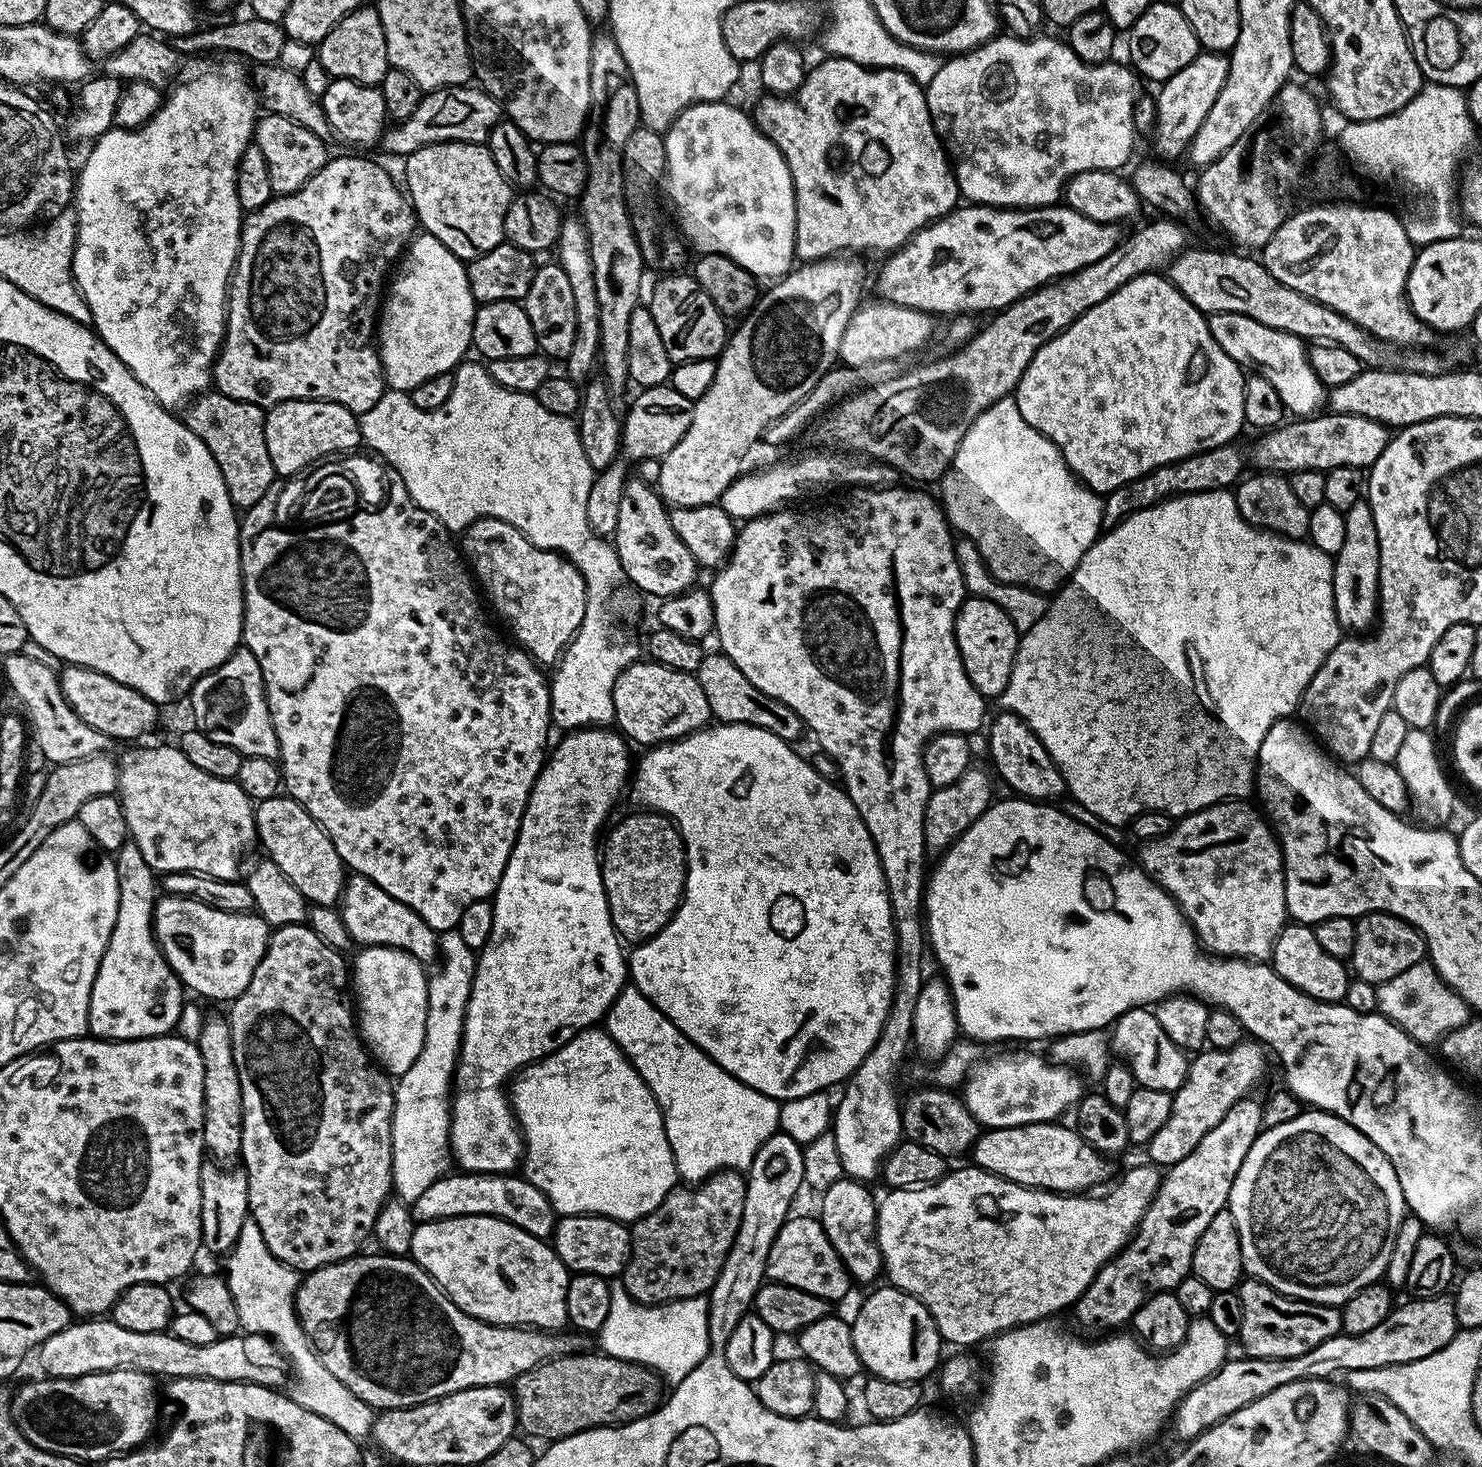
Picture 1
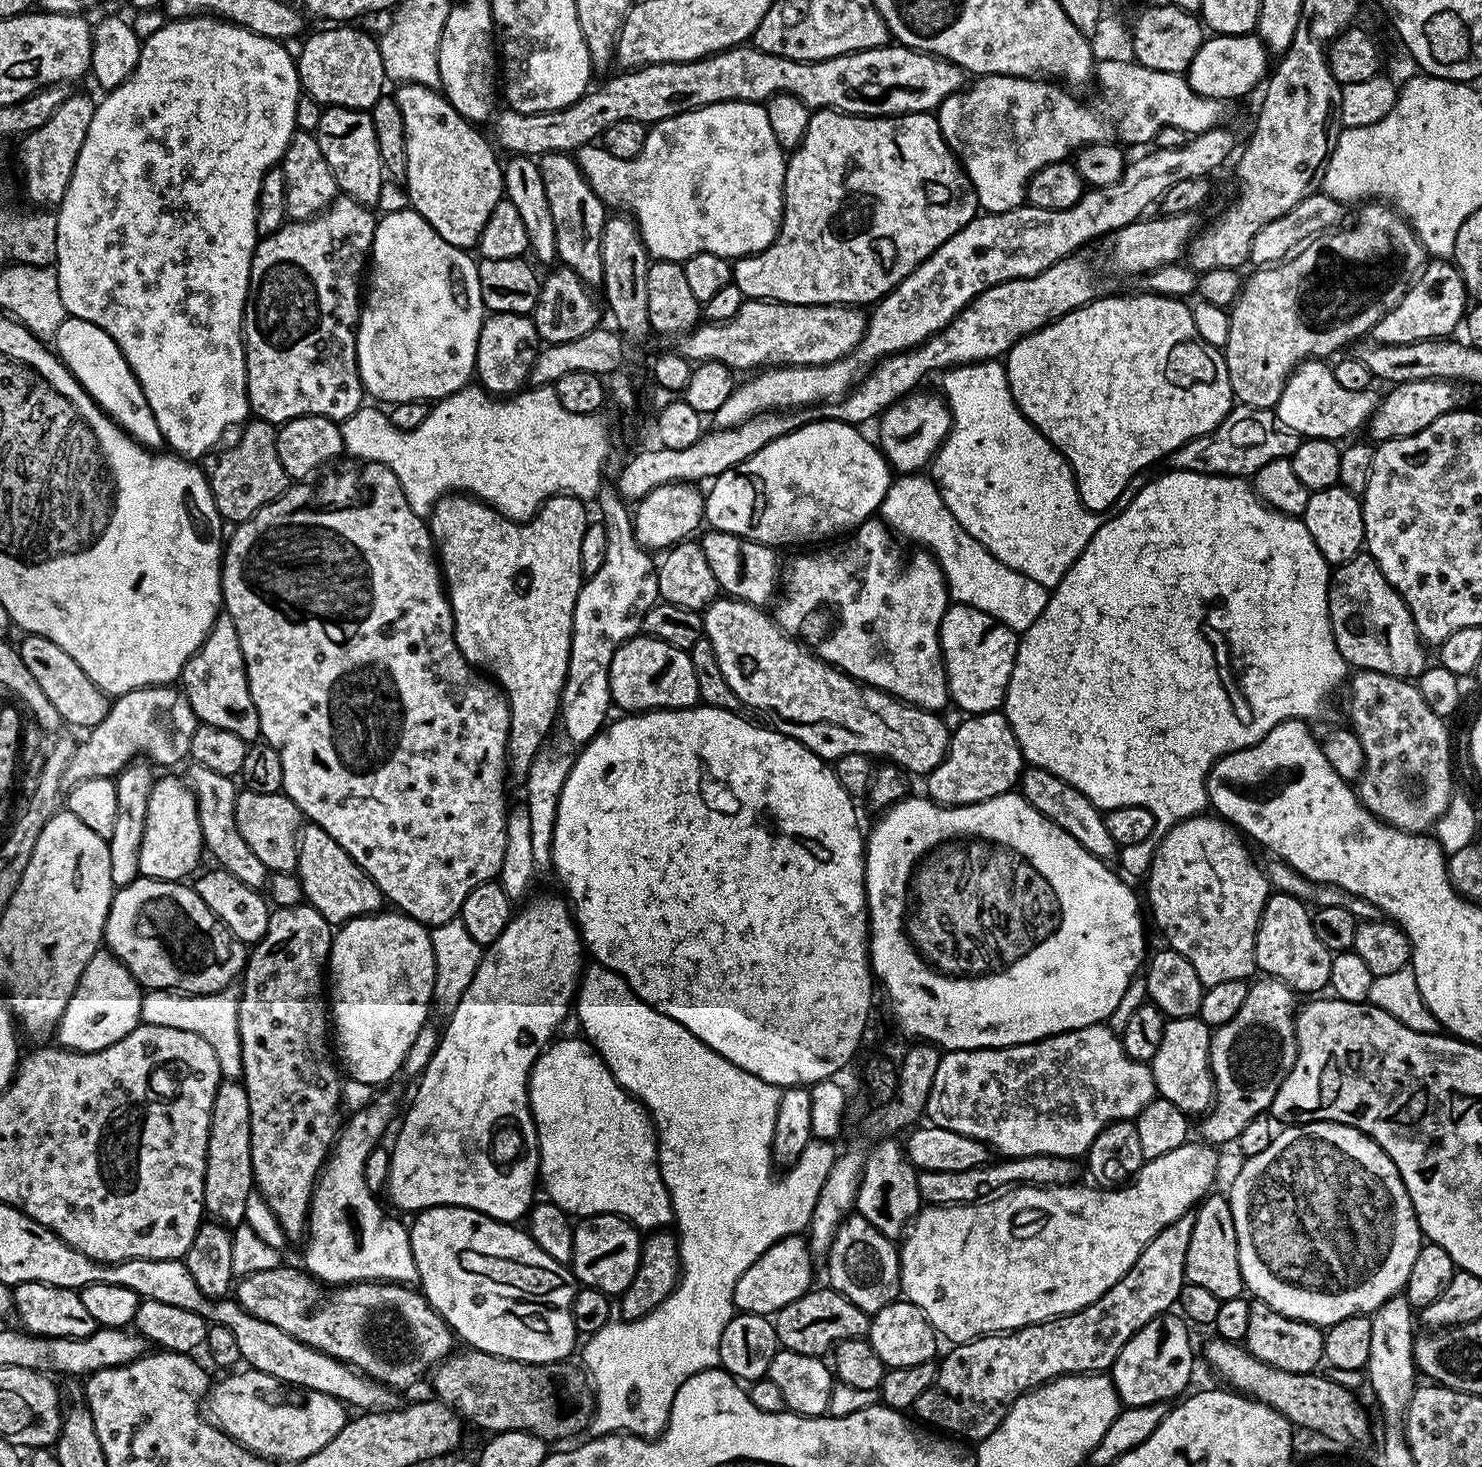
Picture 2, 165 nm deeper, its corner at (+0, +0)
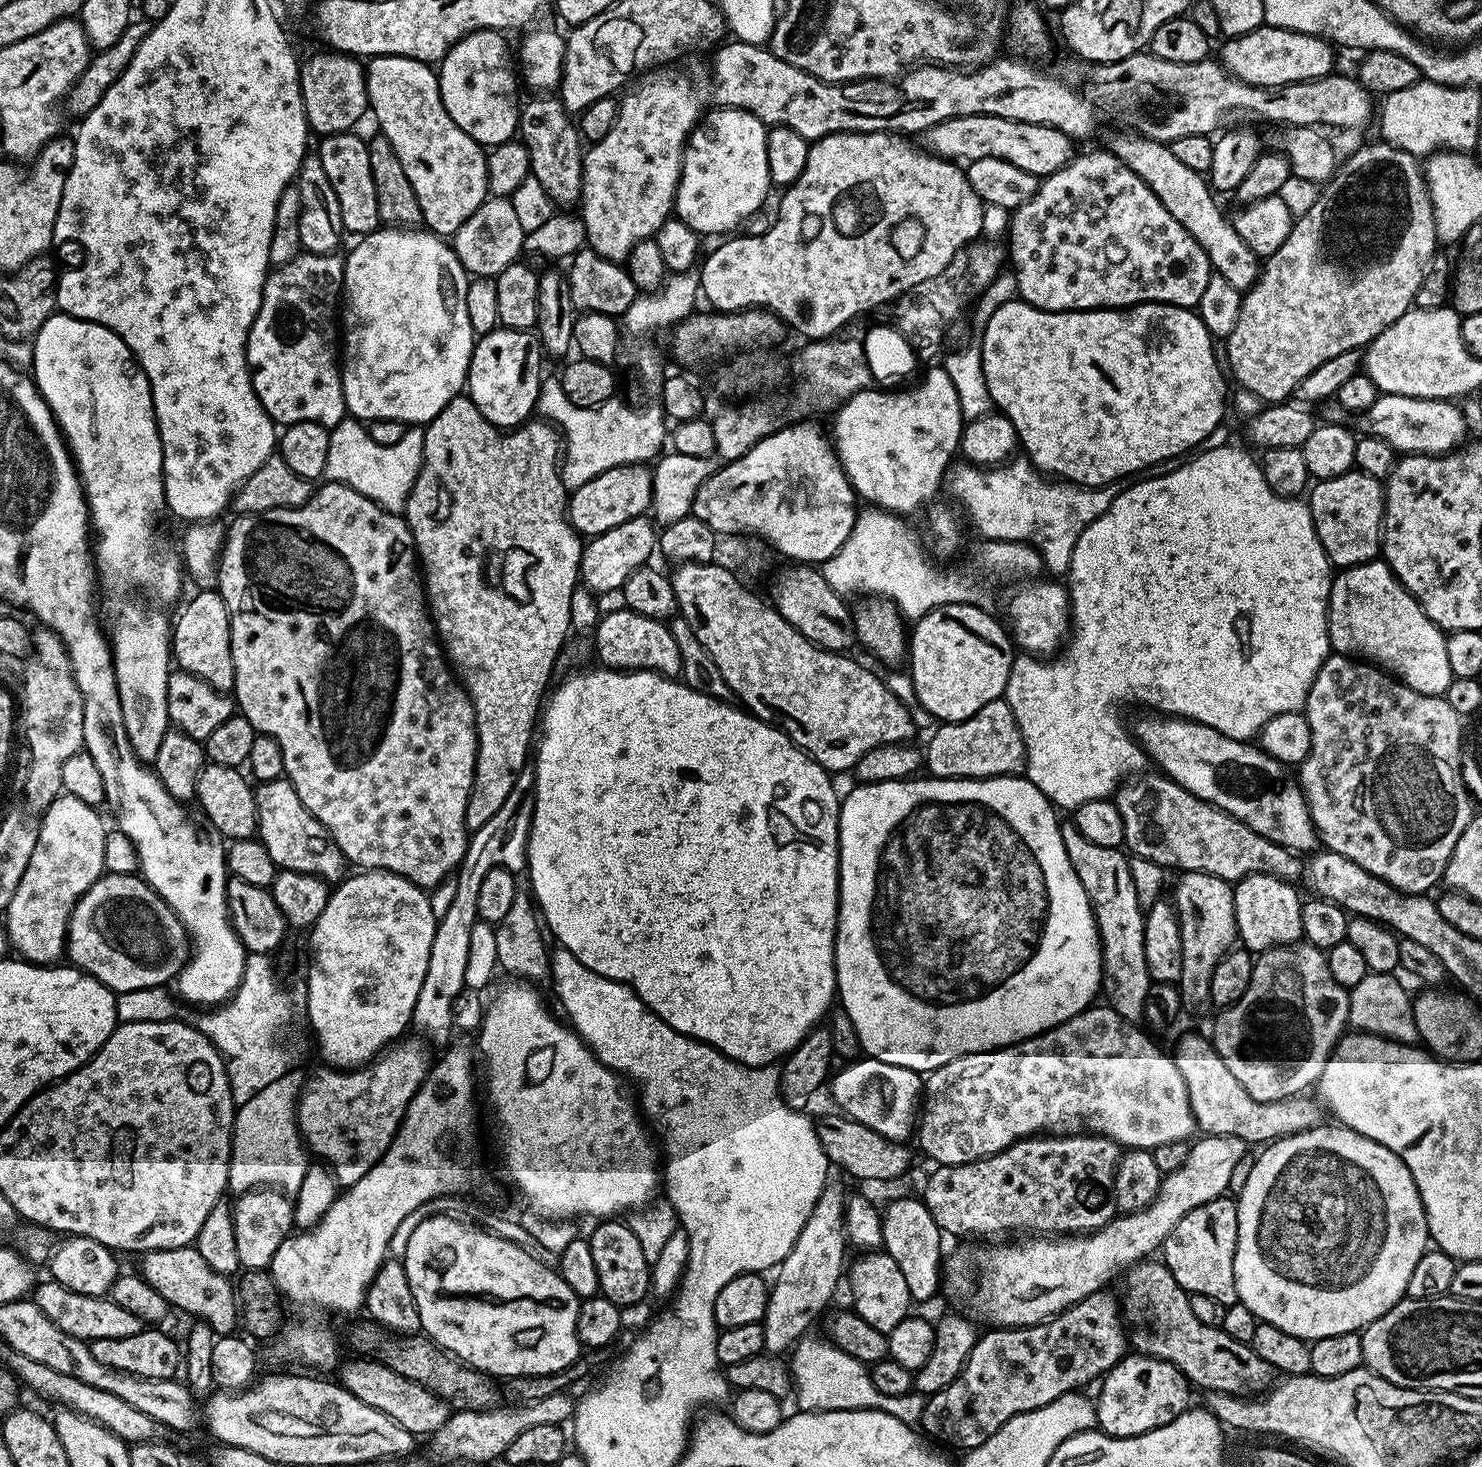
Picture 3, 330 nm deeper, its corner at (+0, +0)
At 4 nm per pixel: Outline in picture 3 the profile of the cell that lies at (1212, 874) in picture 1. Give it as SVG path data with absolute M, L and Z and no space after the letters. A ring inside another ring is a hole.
M1185 872L1179 878L1174 907L1180 919L1182 938L1182 974L1178 981L1180 1007L1185 1013L1200 1012L1210 1004L1208 995L1214 966L1218 966L1220 959L1232 951L1238 940L1233 885L1205 872Z

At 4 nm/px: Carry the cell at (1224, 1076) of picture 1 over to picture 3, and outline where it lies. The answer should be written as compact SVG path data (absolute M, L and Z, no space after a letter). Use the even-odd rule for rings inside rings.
M1307 942L1287 944L1271 948L1255 957L1254 974L1250 974L1250 986L1246 994L1219 1013L1216 1020L1214 1043L1218 1054L1226 1062L1230 1074L1242 1082L1246 1094L1263 1104L1275 1100L1287 1100L1289 1096L1301 1095L1317 1083L1332 1055L1340 1037L1345 1035L1348 1024L1349 989L1334 982L1330 974L1327 955Z

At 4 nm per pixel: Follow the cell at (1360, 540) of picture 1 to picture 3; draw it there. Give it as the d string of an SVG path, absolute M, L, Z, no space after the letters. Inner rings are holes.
M1383 559L1367 560L1365 564L1356 564L1352 568L1345 568L1337 571L1332 577L1332 589L1328 595L1328 643L1333 653L1350 656L1361 662L1367 662L1393 676L1406 686L1418 690L1422 694L1431 696L1444 696L1447 693L1450 682L1454 679L1450 670L1450 661L1446 658L1445 633L1430 619L1422 610L1420 603L1406 591L1400 584L1399 578L1392 573L1392 567L1385 564Z

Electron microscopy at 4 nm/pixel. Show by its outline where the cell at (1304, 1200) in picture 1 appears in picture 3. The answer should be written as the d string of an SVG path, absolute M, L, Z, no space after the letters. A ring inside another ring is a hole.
M1324 1127L1308 1128L1267 1145L1261 1151L1264 1153L1256 1156L1254 1170L1250 1170L1250 1178L1246 1178L1246 1186L1242 1186L1236 1200L1238 1242L1234 1254L1234 1282L1237 1301L1249 1308L1257 1321L1278 1326L1278 1330L1286 1330L1286 1334L1294 1334L1305 1342L1326 1338L1330 1334L1360 1332L1370 1322L1382 1318L1382 1314L1389 1312L1399 1300L1405 1299L1414 1265L1430 1244L1422 1198L1408 1167L1393 1152L1386 1150L1386 1146L1358 1134L1352 1128Z

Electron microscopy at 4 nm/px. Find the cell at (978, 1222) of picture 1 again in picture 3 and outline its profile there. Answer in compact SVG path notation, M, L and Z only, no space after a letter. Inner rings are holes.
M1237 1136L1199 1137L1201 1140L1189 1147L1186 1162L1178 1166L1178 1170L1167 1173L1160 1181L1160 1189L1156 1201L1140 1212L1130 1212L1117 1215L1109 1224L1087 1234L1064 1234L1056 1238L1016 1238L1013 1244L996 1242L993 1248L979 1248L979 1243L972 1242L969 1248L960 1248L957 1252L947 1253L942 1264L943 1295L953 1296L956 1300L968 1304L967 1315L973 1321L984 1326L996 1328L1028 1328L1031 1324L1041 1324L1050 1320L1059 1312L1073 1308L1079 1300L1084 1300L1090 1294L1101 1291L1104 1284L1116 1271L1127 1269L1133 1264L1141 1263L1153 1255L1152 1251L1159 1249L1170 1230L1190 1214L1198 1206L1216 1200L1229 1191L1230 1174L1234 1174L1234 1166L1242 1162L1246 1155L1246 1145Z

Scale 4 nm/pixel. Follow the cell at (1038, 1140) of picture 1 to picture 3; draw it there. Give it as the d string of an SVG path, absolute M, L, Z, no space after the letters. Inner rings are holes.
M843 1114L824 1116L816 1124L816 1133L822 1150L828 1155L829 1165L849 1172L856 1180L896 1180L908 1172L912 1164L912 1152L907 1143L896 1143L874 1130L849 1119Z

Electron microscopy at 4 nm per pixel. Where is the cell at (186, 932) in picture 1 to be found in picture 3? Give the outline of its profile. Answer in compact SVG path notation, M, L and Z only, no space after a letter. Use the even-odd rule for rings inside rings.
M136 874L101 876L82 894L68 920L67 959L117 994L175 981L189 955L190 937L178 914Z

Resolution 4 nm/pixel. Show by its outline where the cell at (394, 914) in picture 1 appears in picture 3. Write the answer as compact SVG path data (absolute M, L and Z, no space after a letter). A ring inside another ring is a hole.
M286 778L266 780L261 788L264 789L256 792L258 839L266 846L270 858L274 858L277 869L320 876L329 882L339 881L345 875L344 855L326 826L322 826L306 806L302 806L302 798L298 798L291 782Z

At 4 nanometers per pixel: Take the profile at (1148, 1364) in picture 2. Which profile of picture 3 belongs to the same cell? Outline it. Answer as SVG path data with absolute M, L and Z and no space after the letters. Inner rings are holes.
M1139 1354L1125 1355L1113 1368L1099 1381L1100 1394L1096 1397L1096 1418L1099 1429L1113 1437L1134 1437L1148 1432L1150 1429L1168 1425L1174 1418L1187 1411L1188 1391L1190 1385L1188 1379L1176 1369L1174 1365L1165 1360L1159 1360L1153 1356L1141 1356Z

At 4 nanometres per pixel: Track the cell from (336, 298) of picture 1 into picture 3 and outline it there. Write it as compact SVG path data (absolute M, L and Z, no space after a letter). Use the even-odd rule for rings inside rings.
M301 251L300 255L288 262L286 266L272 268L264 283L262 302L258 306L258 314L254 318L252 329L248 335L248 370L252 374L252 385L254 386L254 394L258 398L258 402L266 410L268 417L277 425L287 426L298 422L306 422L307 420L315 420L322 427L331 430L337 428L346 419L344 391L340 381L342 364L338 359L338 305L342 300L342 289L344 286L344 260L338 257L339 255L336 254L315 256L313 252Z

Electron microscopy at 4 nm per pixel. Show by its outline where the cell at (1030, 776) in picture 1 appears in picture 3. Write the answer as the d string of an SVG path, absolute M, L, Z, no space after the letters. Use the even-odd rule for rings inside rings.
M1061 823L1060 833L1066 846L1066 854L1070 858L1070 866L1074 866L1086 890L1100 931L1100 949L1104 963L1102 996L1108 999L1105 1001L1121 1018L1139 1021L1144 1014L1148 988L1154 981L1146 966L1144 949L1146 912L1140 907L1138 894L1134 894L1134 878L1130 878L1129 857L1121 849L1097 846L1090 842L1082 834L1078 834L1075 823Z

